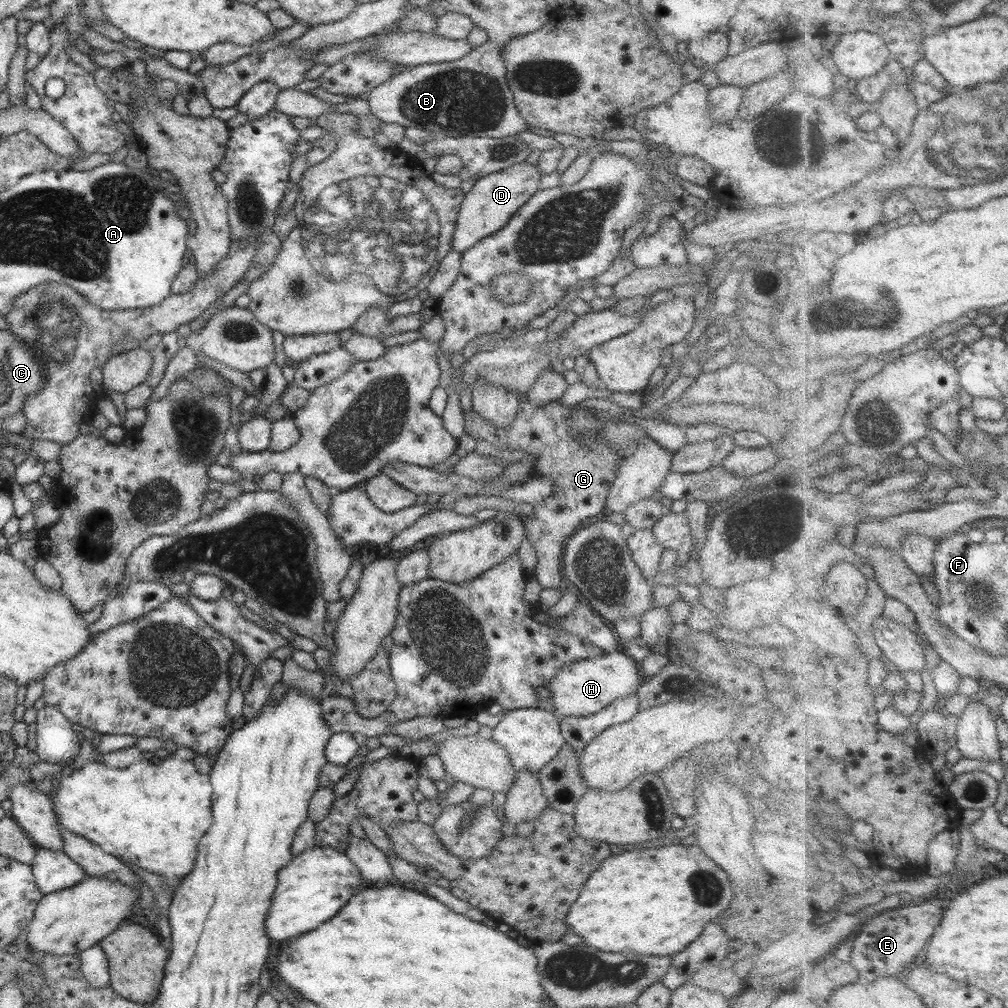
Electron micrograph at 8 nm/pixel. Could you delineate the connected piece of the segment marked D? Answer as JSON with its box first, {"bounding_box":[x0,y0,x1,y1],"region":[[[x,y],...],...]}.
{"bounding_box":[451,161,543,254],"region":[[[524,161],[504,167],[503,170],[478,179],[461,202],[451,248],[462,254],[465,250],[468,250],[468,247],[476,245],[481,238],[504,228],[512,215],[525,202],[528,202],[533,194],[539,191],[543,175],[540,174],[538,169],[538,165]]]}

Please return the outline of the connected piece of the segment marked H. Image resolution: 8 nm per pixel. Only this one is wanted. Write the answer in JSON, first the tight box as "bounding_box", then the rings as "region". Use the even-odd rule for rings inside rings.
{"bounding_box":[546,650,643,717],"region":[[[616,650],[564,665],[546,687],[552,693],[550,701],[560,717],[583,717],[596,714],[617,698],[636,693],[643,681],[640,665],[632,657]]]}

